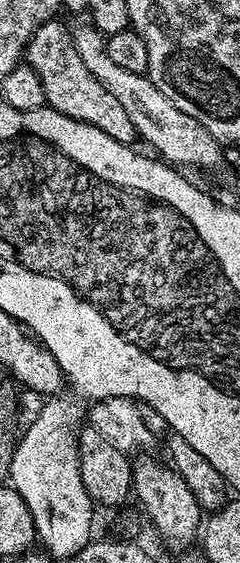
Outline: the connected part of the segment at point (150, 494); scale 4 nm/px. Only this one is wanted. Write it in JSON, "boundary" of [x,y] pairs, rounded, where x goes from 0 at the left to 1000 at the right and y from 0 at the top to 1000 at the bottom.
{"boundary":[[[571,812],[550,817],[550,877],[567,892],[592,893],[629,915],[650,954],[692,957],[738,972],[796,970],[846,936],[846,904],[813,890],[813,876],[779,869],[779,854],[763,854],[763,847],[746,847],[738,835],[700,821],[650,822],[638,815],[604,813],[621,812]]]}

